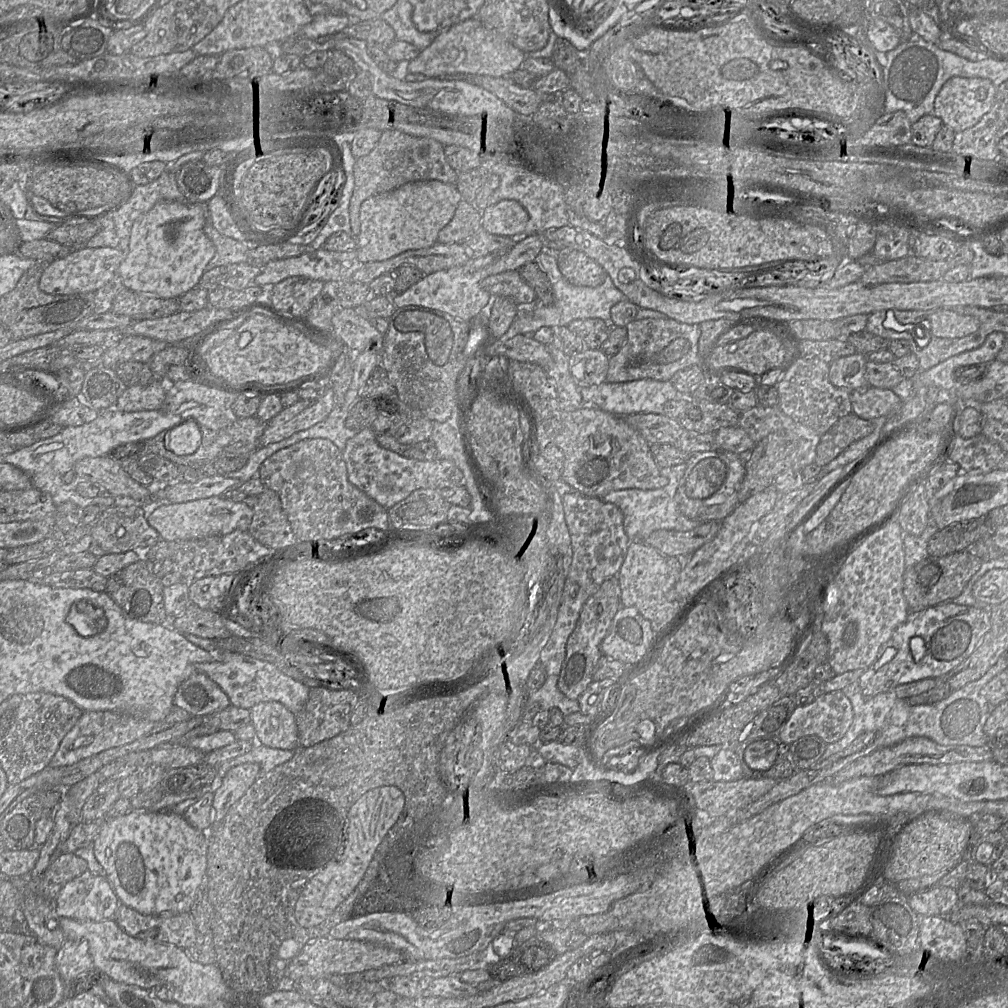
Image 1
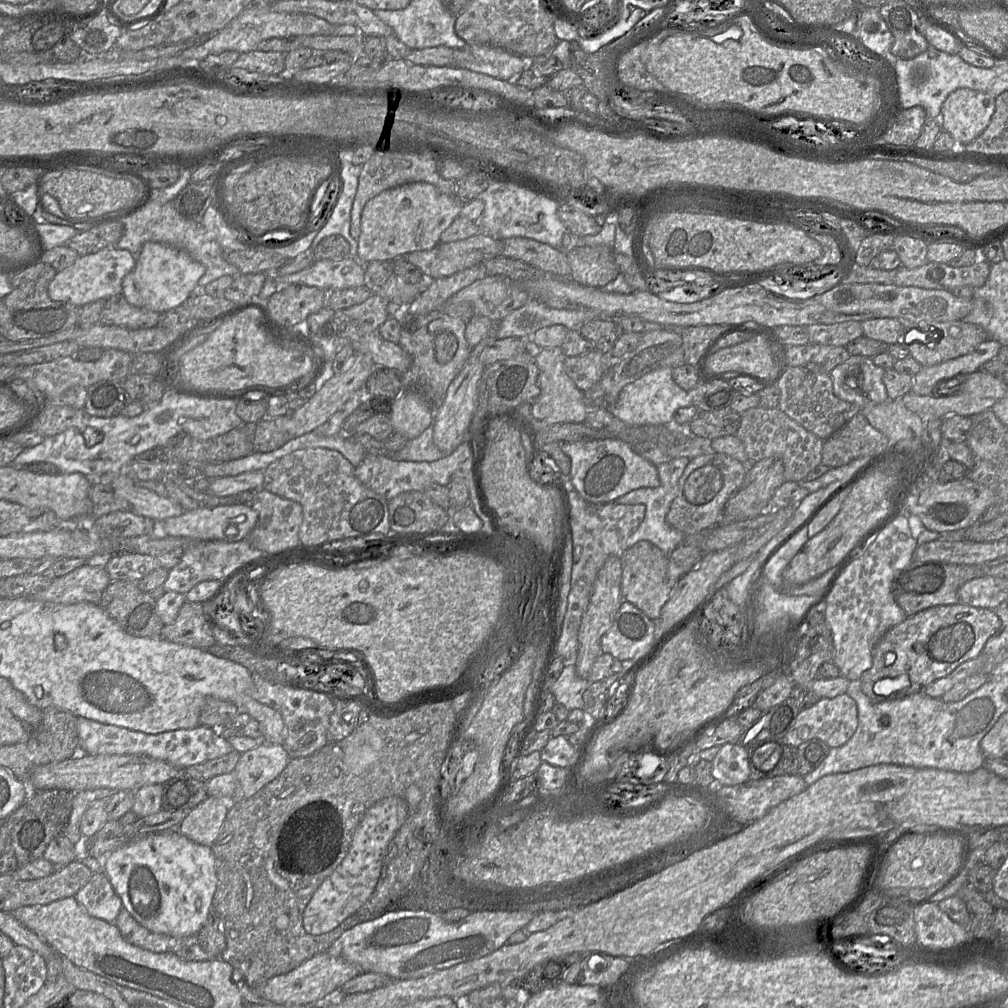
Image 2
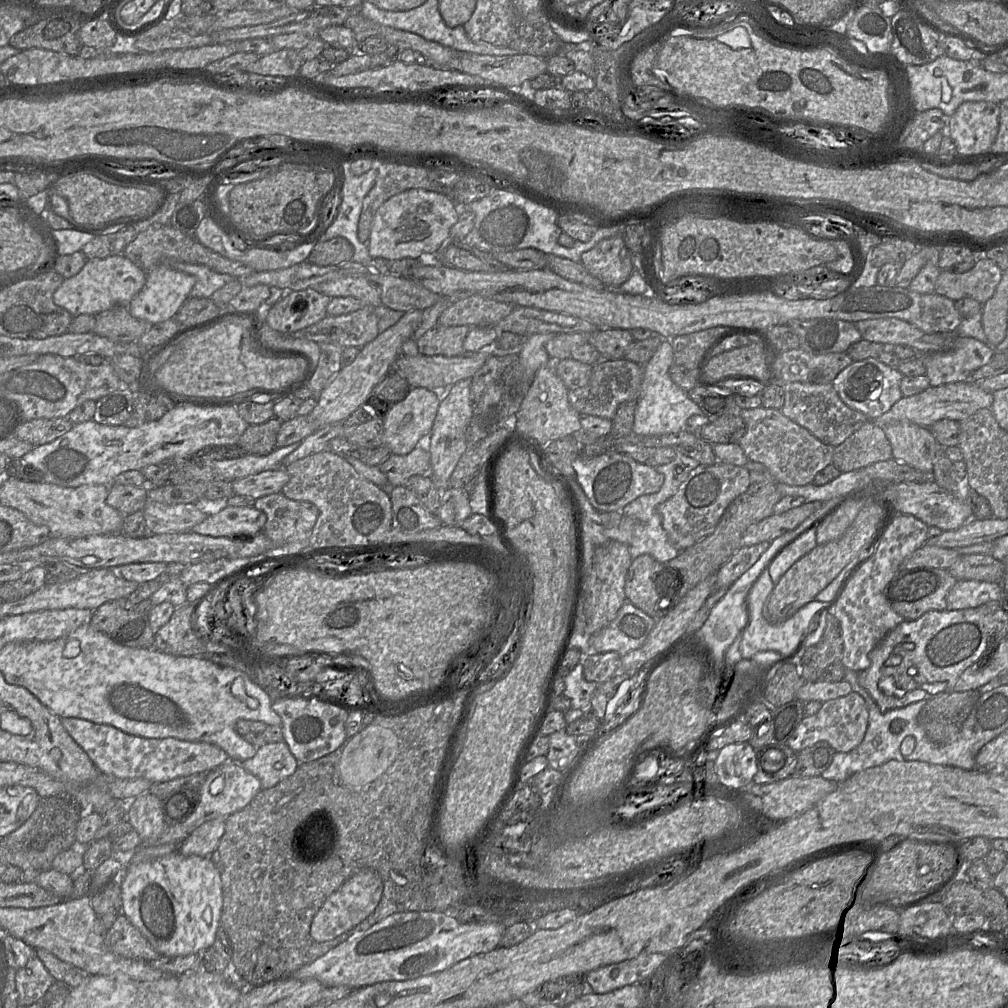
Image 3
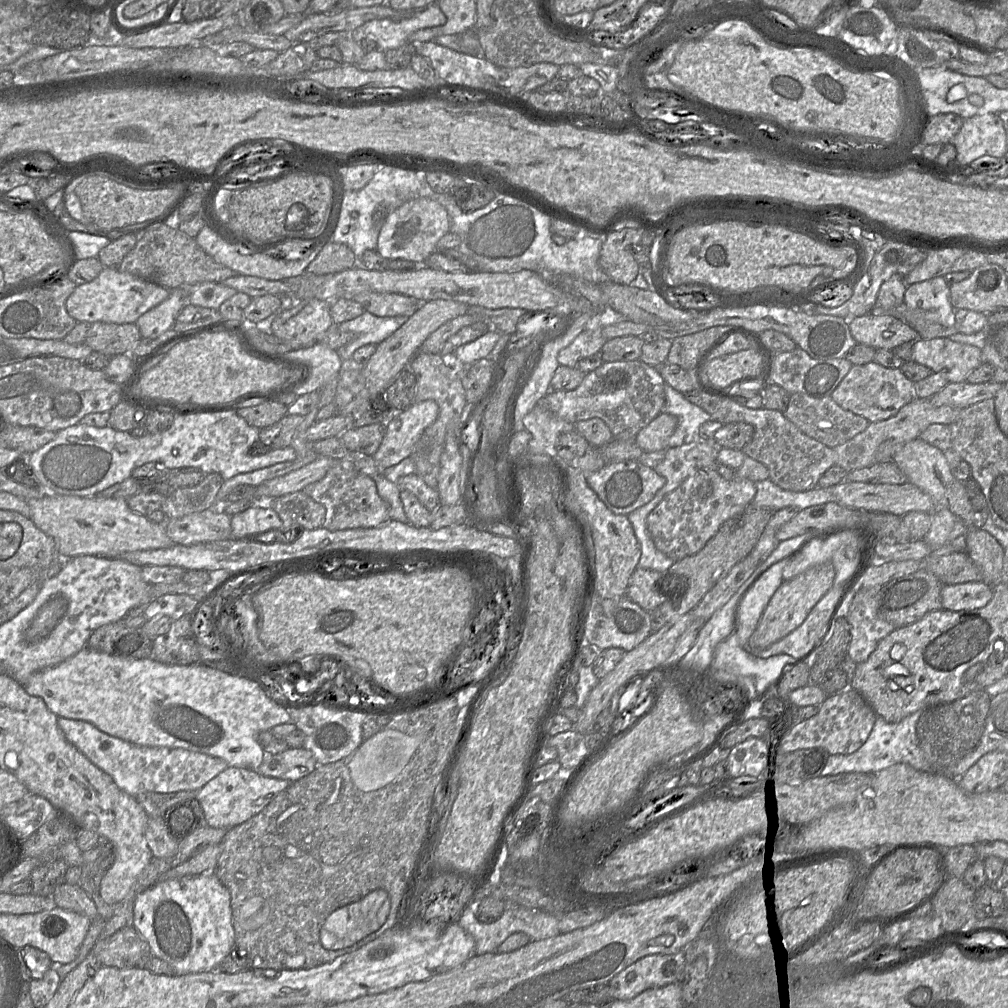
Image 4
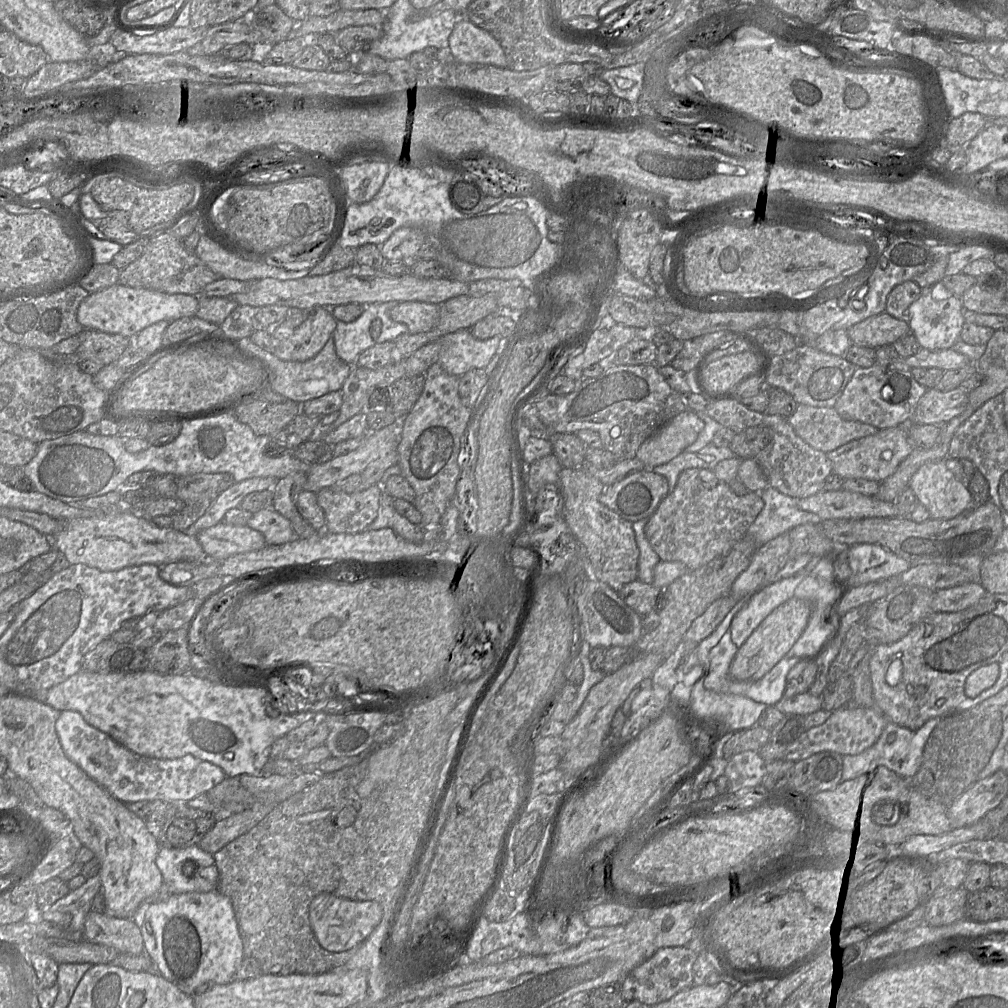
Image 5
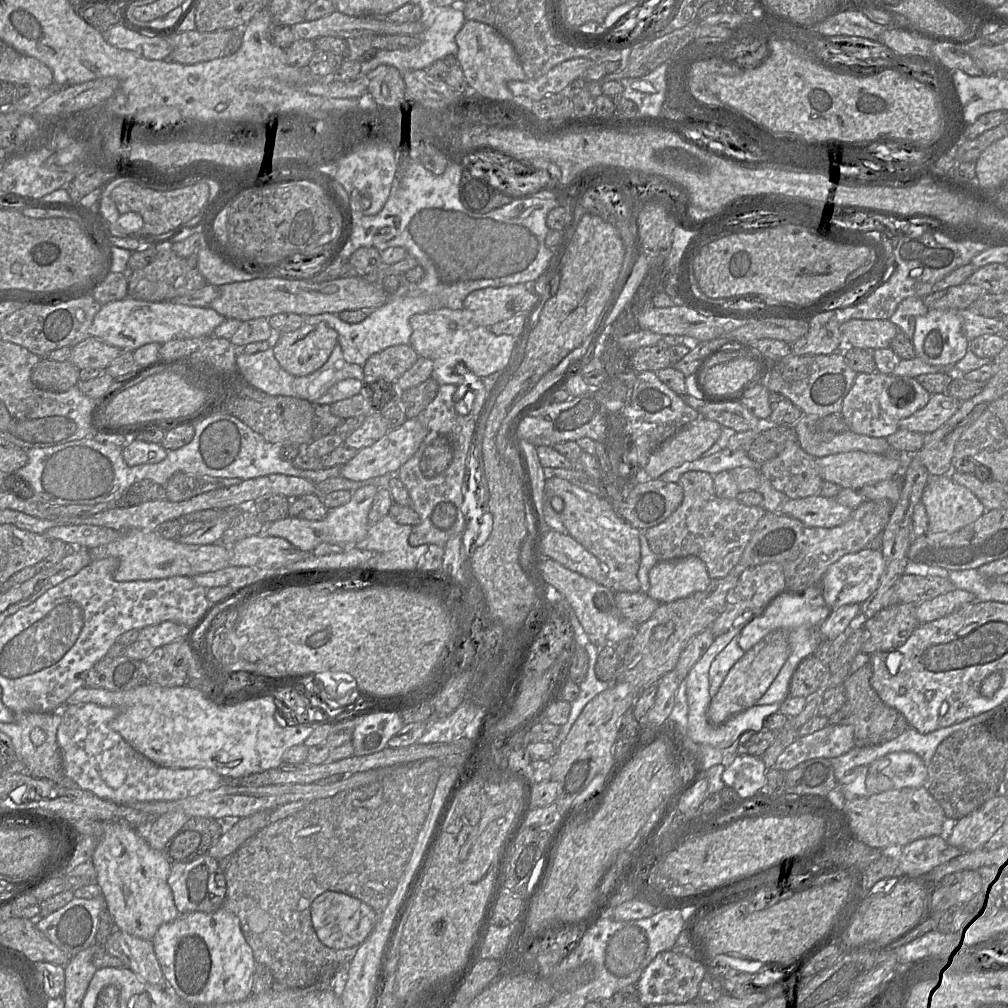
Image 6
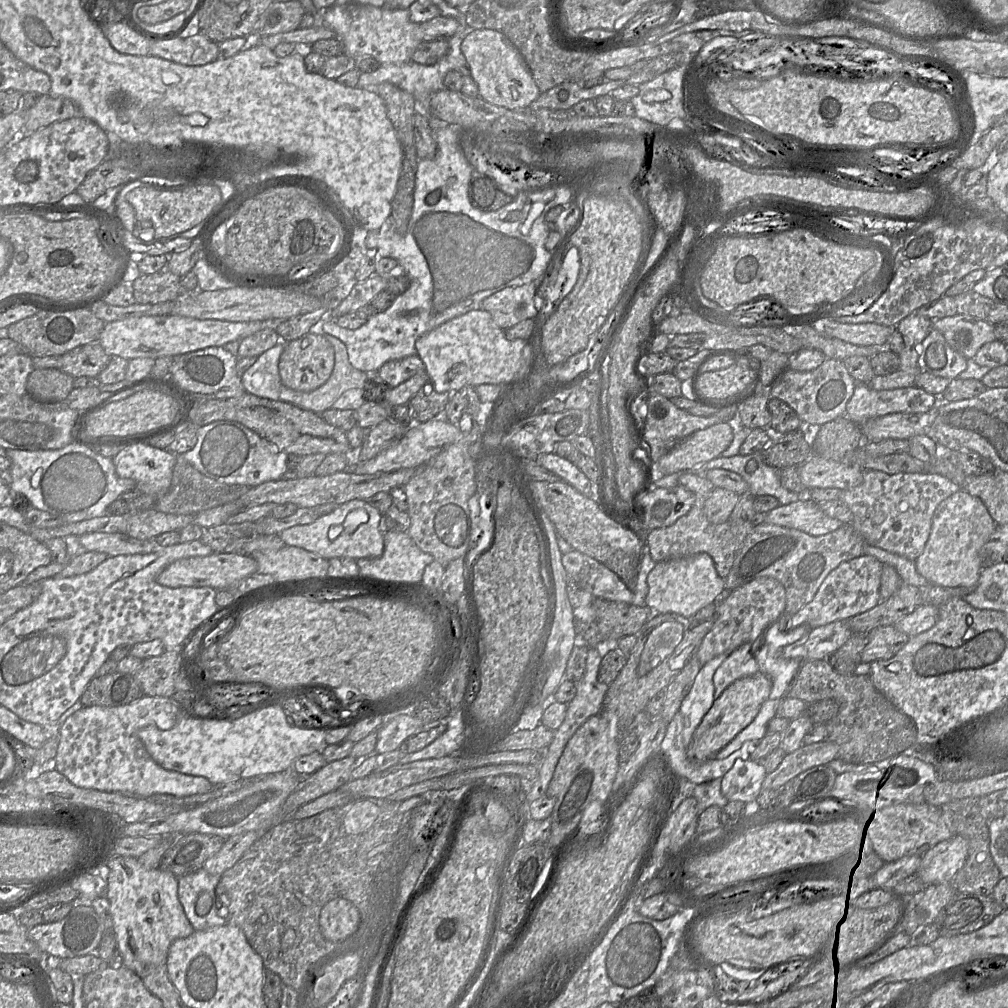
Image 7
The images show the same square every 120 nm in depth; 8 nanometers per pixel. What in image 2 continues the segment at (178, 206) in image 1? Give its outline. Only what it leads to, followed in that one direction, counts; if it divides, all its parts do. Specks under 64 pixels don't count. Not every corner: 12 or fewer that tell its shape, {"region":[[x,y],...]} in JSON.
{"region":[[146,242],[123,278],[131,305],[163,314],[193,295],[205,266]]}

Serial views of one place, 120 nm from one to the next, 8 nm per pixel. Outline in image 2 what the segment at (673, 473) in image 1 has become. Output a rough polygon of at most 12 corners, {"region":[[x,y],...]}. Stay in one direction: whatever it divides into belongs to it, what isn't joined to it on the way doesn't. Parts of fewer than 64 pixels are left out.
{"region":[[690,459],[657,465],[660,485],[616,503],[643,504],[645,517],[627,541],[649,541],[666,555],[684,540],[666,515]]}

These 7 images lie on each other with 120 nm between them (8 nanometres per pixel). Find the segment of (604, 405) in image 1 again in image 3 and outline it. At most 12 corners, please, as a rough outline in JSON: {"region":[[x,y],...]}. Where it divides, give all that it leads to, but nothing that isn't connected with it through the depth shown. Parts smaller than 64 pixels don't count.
{"region":[[670,339],[644,366],[632,432],[686,430],[702,414],[671,379]]}

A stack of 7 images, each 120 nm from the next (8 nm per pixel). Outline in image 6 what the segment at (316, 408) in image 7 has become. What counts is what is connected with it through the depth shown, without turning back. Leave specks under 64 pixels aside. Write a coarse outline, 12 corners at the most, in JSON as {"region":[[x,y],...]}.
{"region":[[333,349],[321,368],[296,377],[296,398],[315,403],[341,380],[365,381],[363,366]]}

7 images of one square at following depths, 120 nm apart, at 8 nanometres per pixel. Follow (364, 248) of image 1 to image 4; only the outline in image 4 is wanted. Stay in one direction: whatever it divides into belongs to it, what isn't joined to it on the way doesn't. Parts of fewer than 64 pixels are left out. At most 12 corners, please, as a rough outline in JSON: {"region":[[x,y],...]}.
{"region":[[429,196],[387,215],[376,251],[424,264],[449,232]]}

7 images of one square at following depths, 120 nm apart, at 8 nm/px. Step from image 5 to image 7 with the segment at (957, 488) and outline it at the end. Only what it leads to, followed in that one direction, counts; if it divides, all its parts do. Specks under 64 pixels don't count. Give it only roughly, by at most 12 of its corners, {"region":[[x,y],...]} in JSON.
{"region":[[959,489],[935,509],[917,572],[937,586],[976,585],[997,526]]}

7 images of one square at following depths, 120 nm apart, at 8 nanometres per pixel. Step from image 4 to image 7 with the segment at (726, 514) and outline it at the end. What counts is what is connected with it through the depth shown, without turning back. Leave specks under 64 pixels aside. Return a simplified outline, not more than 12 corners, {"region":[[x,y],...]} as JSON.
{"region":[[692,473],[690,511],[647,544],[658,563],[707,553],[726,579],[754,523],[711,523],[704,505],[714,486]]}

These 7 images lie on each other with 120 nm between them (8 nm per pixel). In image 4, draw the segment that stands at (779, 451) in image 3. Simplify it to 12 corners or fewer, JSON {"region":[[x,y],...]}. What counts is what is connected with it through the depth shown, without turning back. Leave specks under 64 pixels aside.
{"region":[[723,399],[711,416],[754,427],[745,456],[784,490],[817,487],[835,452],[777,410]]}

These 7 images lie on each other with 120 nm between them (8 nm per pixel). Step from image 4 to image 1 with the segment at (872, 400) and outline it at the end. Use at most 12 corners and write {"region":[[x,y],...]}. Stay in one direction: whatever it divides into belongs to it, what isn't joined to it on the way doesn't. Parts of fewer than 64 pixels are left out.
{"region":[[867,355],[829,364],[830,382],[848,391],[867,388]]}

